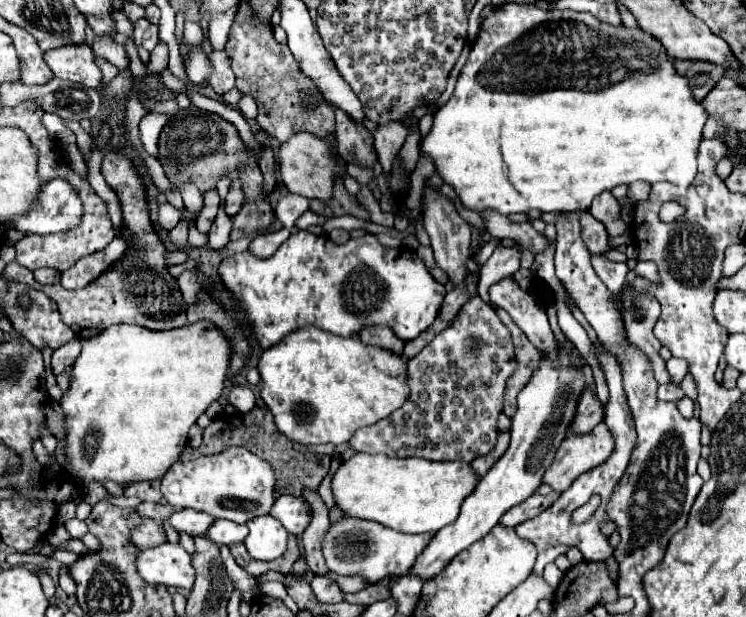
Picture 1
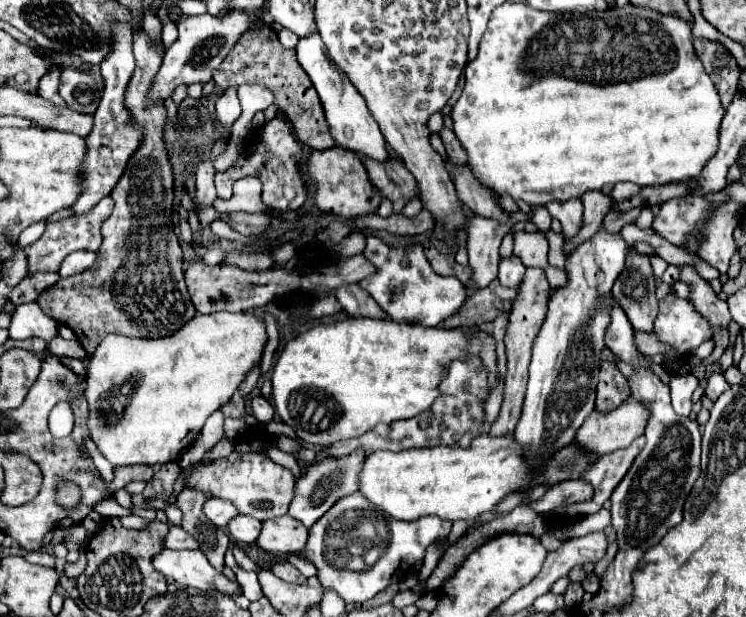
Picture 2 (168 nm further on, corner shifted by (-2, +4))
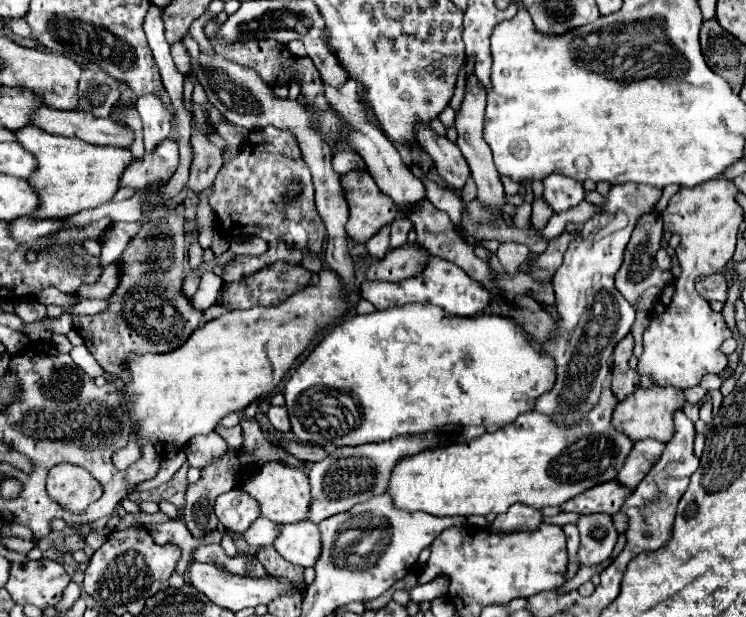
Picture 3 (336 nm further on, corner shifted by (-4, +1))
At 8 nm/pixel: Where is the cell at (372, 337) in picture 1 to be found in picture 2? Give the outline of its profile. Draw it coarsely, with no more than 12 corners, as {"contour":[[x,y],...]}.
{"contour":[[342,285],[336,297],[352,317],[388,319],[358,285]]}

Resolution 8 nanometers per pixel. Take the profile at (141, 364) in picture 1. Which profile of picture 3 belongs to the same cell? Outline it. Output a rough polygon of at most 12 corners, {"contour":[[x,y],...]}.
{"contour":[[324,266],[234,310],[172,352],[132,352],[132,434],[164,454],[270,394],[346,310]]}

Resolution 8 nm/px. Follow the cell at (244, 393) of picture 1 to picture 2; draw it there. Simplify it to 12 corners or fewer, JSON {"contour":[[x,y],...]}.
{"contour":[[264,397],[252,399],[252,415],[260,423],[274,419],[274,407]]}

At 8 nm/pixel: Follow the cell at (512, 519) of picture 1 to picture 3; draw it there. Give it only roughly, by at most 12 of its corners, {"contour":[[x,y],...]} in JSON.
{"contour":[[616,480],[566,500],[562,512],[616,514],[630,494]]}

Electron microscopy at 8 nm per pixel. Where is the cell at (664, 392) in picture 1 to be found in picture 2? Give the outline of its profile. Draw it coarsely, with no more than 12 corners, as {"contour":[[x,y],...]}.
{"contour":[[696,375],[672,377],[672,405],[678,415],[692,411]]}

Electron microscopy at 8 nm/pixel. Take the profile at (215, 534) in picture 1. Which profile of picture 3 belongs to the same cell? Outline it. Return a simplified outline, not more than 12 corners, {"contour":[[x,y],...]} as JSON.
{"contour":[[258,518],[242,534],[252,548],[270,546],[280,528]]}

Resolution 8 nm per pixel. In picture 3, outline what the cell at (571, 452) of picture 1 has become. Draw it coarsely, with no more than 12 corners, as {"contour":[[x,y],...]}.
{"contour":[[638,388],[616,406],[612,426],[634,442],[670,440],[676,388]]}

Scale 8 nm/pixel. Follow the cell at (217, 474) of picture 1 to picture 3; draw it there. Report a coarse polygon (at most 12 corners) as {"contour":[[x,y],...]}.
{"contour":[[266,462],[238,486],[260,516],[290,524],[306,518],[304,470]]}

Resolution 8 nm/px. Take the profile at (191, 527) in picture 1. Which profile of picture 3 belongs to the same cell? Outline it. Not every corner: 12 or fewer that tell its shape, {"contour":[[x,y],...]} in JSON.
{"contour":[[240,488],[218,496],[220,524],[242,534],[260,516],[258,502]]}

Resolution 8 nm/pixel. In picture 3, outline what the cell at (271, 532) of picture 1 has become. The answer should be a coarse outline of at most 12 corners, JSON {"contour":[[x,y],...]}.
{"contour":[[310,520],[284,524],[274,548],[288,562],[314,566],[320,530]]}

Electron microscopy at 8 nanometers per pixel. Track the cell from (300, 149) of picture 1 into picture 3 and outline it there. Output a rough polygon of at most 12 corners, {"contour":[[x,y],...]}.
{"contour":[[366,170],[340,176],[346,232],[370,240],[396,218],[396,204]]}

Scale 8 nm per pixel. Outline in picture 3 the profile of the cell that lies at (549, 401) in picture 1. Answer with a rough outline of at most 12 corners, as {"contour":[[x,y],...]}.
{"contour":[[616,184],[554,274],[540,352],[560,428],[598,404],[636,310],[616,290],[638,216],[662,190]]}

